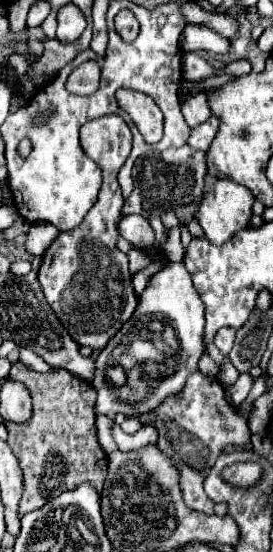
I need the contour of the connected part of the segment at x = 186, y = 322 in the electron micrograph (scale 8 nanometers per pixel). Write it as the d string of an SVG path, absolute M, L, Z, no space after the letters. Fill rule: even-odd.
M167 262L157 274L153 274L149 278L149 284L147 288L141 292L139 296L139 304L137 304L137 310L133 312L131 320L123 324L121 332L115 334L109 344L107 344L107 364L109 364L109 356L111 352L115 350L115 346L119 342L123 342L125 336L129 336L131 328L135 328L137 324L147 324L147 314L157 314L157 318L163 318L167 320L173 330L175 330L175 338L179 342L179 352L175 354L177 358L177 364L175 364L175 374L169 376L169 378L163 378L159 382L157 388L149 388L145 398L137 404L125 404L125 402L119 402L111 392L109 392L109 380L107 380L107 372L99 372L99 356L97 356L97 372L95 372L95 380L93 380L93 388L97 390L97 404L95 404L95 412L97 414L125 414L125 416L139 416L139 414L147 414L151 412L155 406L161 404L161 400L165 400L165 396L169 394L175 394L183 388L183 382L187 380L187 376L191 372L197 370L197 362L201 358L201 354L205 354L205 348L203 348L203 326L205 326L205 304L203 300L199 298L195 286L193 286L193 280L187 272L187 268L181 264L181 262Z

